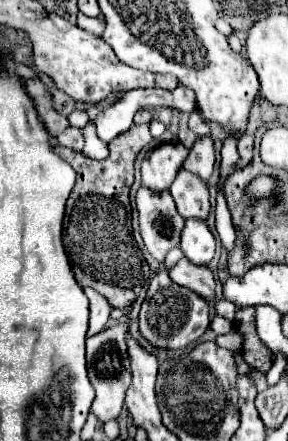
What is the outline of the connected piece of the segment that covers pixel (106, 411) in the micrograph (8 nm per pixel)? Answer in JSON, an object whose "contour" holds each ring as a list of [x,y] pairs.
{"contour":[[[115,324],[115,326],[105,328],[97,336],[87,338],[87,372],[95,388],[95,400],[93,400],[91,410],[101,424],[119,418],[123,402],[125,402],[125,392],[133,378],[125,336],[127,336],[127,324]]]}

